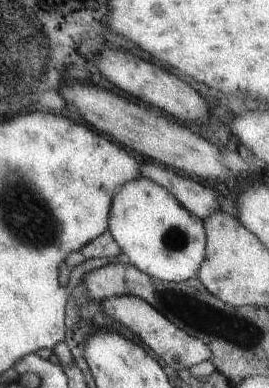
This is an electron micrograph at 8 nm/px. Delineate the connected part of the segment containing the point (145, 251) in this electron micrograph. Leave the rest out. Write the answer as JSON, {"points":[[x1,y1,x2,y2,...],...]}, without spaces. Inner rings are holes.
{"points":[[143,176,133,179,125,183,125,185,121,185,119,193,115,193,115,197,113,197,113,201,111,201,111,209,109,209,109,231,113,236,113,241,115,241,115,243,119,246,121,253,125,253,125,255,129,258,129,263,137,267,139,271,143,271,143,273,161,281,181,282,195,277,197,270,199,269,199,265,201,265,201,261,203,261,203,257,205,255,206,237,201,218,189,213,189,211,187,211,164,187,157,185,157,183,153,183,153,181,144,178]]}

